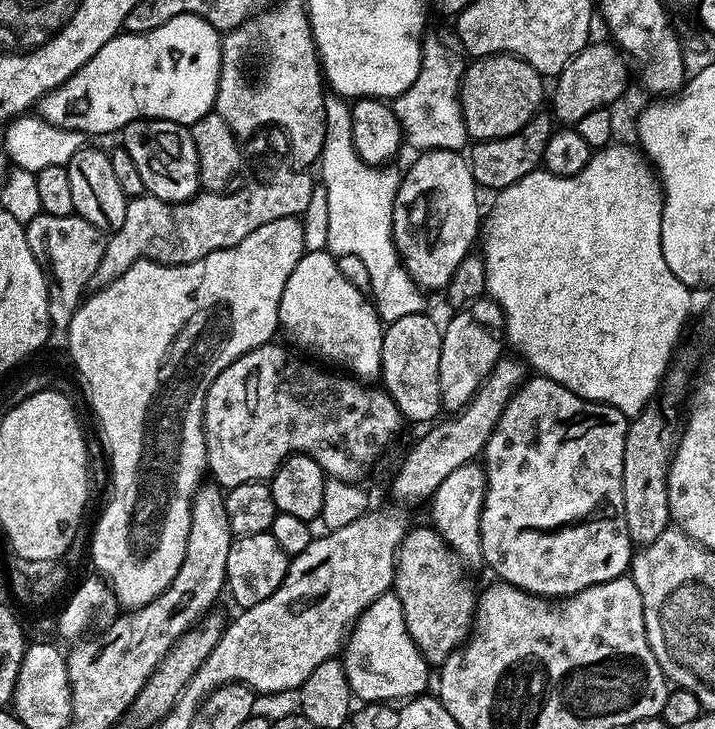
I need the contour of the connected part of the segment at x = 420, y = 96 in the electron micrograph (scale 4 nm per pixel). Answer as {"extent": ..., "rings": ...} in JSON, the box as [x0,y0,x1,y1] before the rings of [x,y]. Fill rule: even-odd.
{"extent":[393,37,469,151],"rings":[[[425,37],[422,43],[422,62],[417,78],[403,94],[393,99],[395,116],[399,120],[401,135],[416,148],[415,151],[450,149],[461,151],[467,145],[469,134],[465,130],[460,102],[461,78],[464,76],[465,61],[442,41]]]}

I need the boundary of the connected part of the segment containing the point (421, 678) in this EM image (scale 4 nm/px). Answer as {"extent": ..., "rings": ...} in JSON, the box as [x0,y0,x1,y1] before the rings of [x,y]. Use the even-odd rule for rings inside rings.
{"extent":[342,590,430,702],"rings":[[[392,590],[383,592],[377,600],[370,602],[367,610],[355,620],[342,649],[342,663],[353,697],[360,699],[361,696],[364,702],[403,702],[423,696],[429,691],[430,665],[418,650],[414,638],[410,638],[410,630],[406,630],[406,618],[402,618],[402,602],[398,602]]]}

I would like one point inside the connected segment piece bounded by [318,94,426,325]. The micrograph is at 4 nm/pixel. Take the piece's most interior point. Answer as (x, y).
(358, 197)

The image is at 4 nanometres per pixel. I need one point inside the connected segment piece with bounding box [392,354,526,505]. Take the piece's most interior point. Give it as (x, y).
(461, 439)

